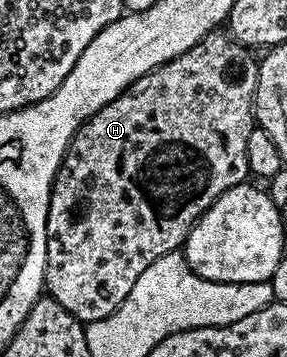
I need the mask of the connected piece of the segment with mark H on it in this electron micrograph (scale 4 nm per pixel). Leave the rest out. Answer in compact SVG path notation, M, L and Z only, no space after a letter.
M215 32L207 36L200 44L188 48L180 56L168 60L162 66L157 66L152 72L140 76L123 92L116 96L100 112L96 112L82 125L70 140L66 155L62 157L62 167L56 172L54 183L50 189L48 204L48 220L46 221L46 280L44 290L49 297L56 300L76 316L78 321L89 324L96 320L104 320L104 316L112 316L120 304L132 292L132 284L140 280L140 272L152 264L152 260L160 260L168 252L179 249L185 243L188 232L198 223L199 216L224 192L234 186L243 185L250 174L248 164L248 136L256 129L254 121L254 93L258 79L257 57L253 58L251 51L240 43L233 41L226 32Z

